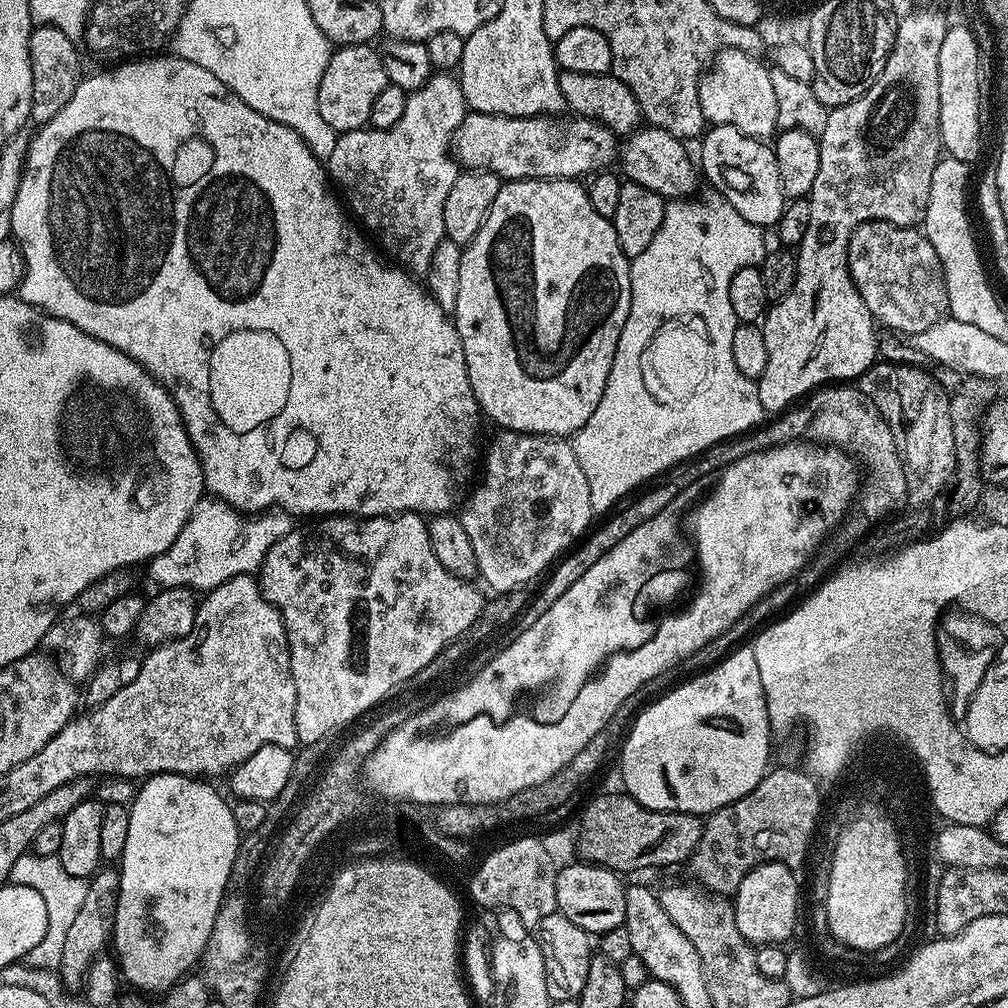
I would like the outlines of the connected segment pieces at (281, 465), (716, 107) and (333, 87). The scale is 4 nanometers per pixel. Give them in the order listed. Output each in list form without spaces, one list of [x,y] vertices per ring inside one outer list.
[[[156,54],[156,55],[153,55],[153,56],[152,56],[152,57],[151,57],[151,58],[132,58],[132,59],[129,59],[129,60],[128,60],[128,61],[127,61],[127,62],[120,62],[120,63],[117,63],[117,64],[120,64],[120,65],[118,65],[118,66],[117,66],[117,68],[112,68],[112,69],[110,69],[110,70],[109,70],[109,72],[100,72],[100,73],[98,73],[98,74],[97,74],[97,76],[88,76],[88,75],[85,75],[85,76],[84,76],[84,77],[83,77],[83,79],[81,79],[81,82],[80,82],[80,85],[78,85],[78,86],[77,86],[77,88],[76,88],[76,89],[75,89],[75,90],[74,90],[74,98],[70,98],[70,102],[66,102],[66,106],[62,106],[62,110],[58,110],[58,114],[57,114],[57,115],[56,115],[56,116],[55,116],[55,117],[54,117],[54,119],[53,119],[53,120],[51,120],[51,121],[50,121],[50,122],[46,122],[46,123],[45,123],[45,124],[44,124],[44,125],[43,125],[43,126],[42,126],[42,127],[41,127],[41,128],[40,128],[40,129],[39,129],[39,131],[37,131],[37,132],[40,132],[40,133],[38,133],[38,134],[37,134],[37,136],[35,136],[35,135],[33,135],[33,136],[32,136],[32,137],[31,137],[31,140],[30,140],[30,143],[29,143],[29,146],[28,146],[28,154],[27,154],[27,156],[25,156],[25,157],[24,157],[24,167],[23,167],[23,171],[21,171],[21,173],[20,173],[20,185],[19,185],[19,186],[18,186],[18,190],[17,190],[17,191],[16,191],[16,197],[15,197],[15,198],[14,198],[14,206],[13,206],[13,207],[12,207],[12,231],[11,231],[11,235],[12,235],[12,236],[13,236],[13,237],[14,237],[14,240],[15,240],[15,243],[16,243],[16,244],[17,244],[17,245],[18,245],[18,247],[19,247],[19,250],[20,250],[20,253],[22,253],[22,255],[23,255],[23,256],[24,256],[24,279],[23,279],[23,280],[21,280],[21,282],[20,282],[20,287],[19,287],[19,289],[18,289],[18,296],[19,296],[19,299],[22,299],[22,300],[25,300],[25,302],[26,302],[26,303],[28,303],[28,304],[30,304],[30,305],[32,305],[32,307],[34,307],[34,308],[39,308],[39,309],[41,309],[41,310],[43,310],[43,311],[45,311],[45,312],[47,312],[47,313],[48,313],[48,315],[49,315],[49,316],[57,316],[57,317],[58,317],[58,318],[59,318],[59,319],[60,319],[60,320],[65,320],[65,321],[66,321],[66,322],[70,322],[70,323],[71,323],[71,324],[73,324],[73,325],[74,325],[74,326],[78,326],[78,330],[82,330],[82,331],[83,331],[83,332],[85,332],[85,333],[86,333],[86,334],[90,334],[90,335],[91,335],[91,336],[93,336],[93,337],[94,337],[94,338],[98,338],[98,339],[99,339],[99,340],[101,340],[101,341],[102,341],[102,342],[106,342],[106,343],[107,343],[107,344],[109,344],[109,345],[110,345],[110,346],[114,346],[114,347],[115,347],[115,348],[117,348],[117,349],[118,349],[118,350],[122,350],[122,354],[126,354],[126,355],[127,355],[127,356],[129,356],[129,357],[130,357],[130,358],[134,358],[134,359],[135,359],[135,360],[137,360],[137,361],[138,361],[138,362],[139,362],[139,364],[141,364],[141,365],[142,365],[142,367],[144,367],[144,369],[145,369],[145,370],[146,370],[146,371],[148,371],[148,373],[150,373],[150,374],[151,374],[151,375],[152,375],[152,376],[153,376],[153,378],[154,378],[154,379],[156,379],[156,381],[158,381],[158,382],[159,382],[159,384],[163,384],[163,385],[164,385],[164,388],[165,388],[165,390],[167,390],[167,391],[168,391],[168,393],[169,393],[169,394],[170,394],[170,395],[171,395],[171,396],[172,396],[172,397],[173,397],[173,398],[174,398],[174,402],[175,402],[175,403],[176,403],[176,405],[177,405],[177,406],[178,406],[178,410],[179,410],[179,411],[180,411],[180,416],[181,416],[181,418],[182,418],[182,419],[184,419],[184,428],[185,428],[185,429],[186,429],[186,430],[187,430],[187,432],[188,432],[188,437],[189,437],[189,438],[190,438],[190,442],[191,442],[191,443],[192,443],[192,445],[193,445],[193,446],[194,446],[194,450],[195,450],[195,451],[196,451],[196,457],[198,457],[198,459],[199,459],[199,460],[200,460],[200,465],[201,465],[201,466],[202,466],[202,474],[203,474],[203,475],[204,475],[204,487],[205,487],[205,489],[207,489],[207,491],[208,491],[208,492],[209,492],[209,493],[211,493],[211,495],[212,495],[212,496],[213,496],[213,497],[215,497],[215,499],[217,499],[217,500],[221,500],[221,501],[222,501],[222,503],[224,503],[224,504],[228,504],[228,505],[229,505],[229,506],[230,506],[230,507],[232,507],[232,508],[235,508],[235,509],[236,509],[236,511],[237,511],[237,512],[242,512],[242,513],[245,513],[245,514],[263,514],[263,513],[265,513],[265,512],[267,512],[267,511],[269,511],[269,510],[272,510],[272,509],[275,509],[275,508],[277,508],[277,509],[280,509],[280,510],[283,510],[283,511],[285,511],[285,512],[287,512],[287,513],[289,513],[289,514],[291,514],[291,515],[292,515],[292,516],[293,516],[293,517],[296,517],[296,518],[299,518],[299,516],[312,516],[312,517],[308,517],[308,518],[327,518],[327,517],[329,517],[329,516],[355,516],[355,517],[357,517],[357,518],[367,518],[367,517],[370,517],[370,516],[394,516],[394,515],[397,515],[397,514],[399,514],[399,513],[401,513],[401,512],[419,512],[419,513],[421,513],[421,514],[448,514],[448,513],[451,513],[451,512],[452,512],[452,511],[453,511],[453,509],[455,509],[455,508],[456,508],[456,507],[457,507],[457,504],[456,504],[456,495],[458,495],[458,494],[459,494],[459,492],[460,492],[460,487],[462,487],[462,486],[463,486],[463,484],[464,484],[464,483],[466,483],[466,482],[467,482],[467,480],[468,480],[468,467],[470,467],[470,466],[471,466],[471,464],[472,464],[472,459],[474,459],[474,458],[475,458],[475,456],[476,456],[476,427],[478,427],[478,426],[479,426],[479,424],[480,424],[480,420],[481,420],[481,421],[482,421],[482,413],[481,413],[481,411],[480,411],[480,406],[479,406],[479,404],[477,404],[477,403],[476,403],[476,399],[475,399],[475,398],[474,398],[474,394],[473,394],[473,393],[472,393],[472,387],[471,387],[471,386],[470,386],[470,378],[469,378],[469,377],[468,377],[468,371],[467,371],[467,370],[466,370],[466,358],[465,358],[465,357],[464,357],[464,351],[463,351],[463,350],[462,350],[462,342],[461,342],[461,341],[460,341],[460,335],[458,335],[458,334],[457,334],[457,332],[456,332],[456,326],[455,326],[455,323],[453,323],[453,321],[452,321],[452,320],[451,320],[451,319],[450,319],[450,316],[449,316],[449,313],[446,313],[446,312],[443,312],[443,310],[441,310],[441,309],[440,309],[440,307],[439,307],[439,306],[438,306],[438,302],[437,302],[437,301],[436,301],[436,299],[434,299],[434,298],[433,298],[433,296],[432,296],[432,294],[431,294],[431,292],[429,292],[429,291],[427,291],[427,290],[425,290],[425,289],[424,289],[424,288],[423,288],[423,287],[421,287],[421,285],[420,285],[420,288],[421,288],[421,289],[420,289],[420,288],[419,288],[419,286],[418,286],[418,285],[416,285],[416,284],[415,284],[415,282],[414,282],[414,281],[412,281],[412,280],[415,280],[415,279],[413,279],[413,277],[412,277],[412,276],[411,276],[411,275],[409,275],[409,273],[408,273],[408,272],[407,272],[407,271],[405,271],[405,269],[403,269],[403,268],[401,268],[401,267],[399,267],[399,266],[393,266],[393,265],[392,265],[392,264],[391,264],[391,263],[388,263],[388,264],[389,264],[389,265],[388,265],[388,264],[383,264],[383,262],[382,262],[382,261],[380,261],[380,260],[379,260],[379,258],[378,258],[378,257],[376,257],[376,252],[377,252],[377,249],[376,249],[376,248],[375,248],[375,247],[373,247],[373,248],[374,248],[374,249],[372,249],[372,248],[371,248],[371,246],[370,246],[370,245],[368,245],[368,244],[367,244],[367,242],[366,242],[366,241],[364,241],[364,236],[365,236],[365,233],[364,233],[364,232],[363,232],[363,231],[361,231],[361,229],[360,229],[360,228],[359,228],[359,227],[357,227],[357,225],[356,225],[356,224],[355,224],[355,223],[353,223],[353,221],[352,221],[352,220],[351,220],[351,219],[349,219],[349,217],[348,217],[348,216],[347,216],[347,215],[346,215],[346,212],[345,212],[345,209],[344,209],[344,208],[343,208],[343,207],[342,207],[342,204],[341,204],[341,201],[340,201],[340,200],[339,200],[339,199],[338,199],[338,196],[337,196],[337,193],[336,193],[336,192],[335,192],[335,191],[333,191],[333,189],[332,189],[332,188],[331,188],[331,187],[330,187],[330,177],[329,177],[329,175],[328,175],[328,173],[327,173],[327,171],[326,171],[326,168],[325,168],[325,165],[324,165],[324,164],[323,164],[323,163],[322,163],[322,162],[321,162],[321,161],[320,161],[320,159],[319,159],[319,158],[317,158],[317,157],[316,157],[316,156],[315,156],[315,154],[313,154],[313,153],[312,153],[312,152],[311,152],[311,150],[310,150],[310,149],[308,149],[308,147],[307,147],[307,146],[306,146],[306,142],[305,142],[305,141],[304,141],[304,140],[303,140],[303,139],[302,139],[302,137],[301,137],[301,136],[300,136],[300,135],[298,135],[298,133],[296,133],[296,132],[294,132],[294,131],[292,131],[292,130],[290,130],[290,129],[289,129],[289,128],[287,128],[287,127],[286,127],[286,126],[282,126],[282,125],[281,125],[281,124],[279,124],[279,123],[278,123],[278,122],[274,122],[274,121],[273,121],[273,120],[271,120],[271,119],[270,119],[270,118],[266,118],[266,117],[265,117],[265,116],[263,116],[263,115],[262,115],[262,114],[258,114],[258,110],[254,110],[254,109],[253,109],[253,108],[251,108],[251,107],[250,107],[250,106],[246,106],[246,102],[242,102],[242,101],[241,101],[241,100],[239,100],[239,99],[238,99],[238,97],[237,97],[237,96],[236,96],[236,95],[234,95],[234,94],[233,94],[233,92],[232,92],[232,91],[230,91],[230,90],[229,90],[229,88],[228,88],[228,87],[227,87],[227,86],[226,86],[226,85],[225,85],[225,84],[223,84],[223,83],[222,83],[222,82],[218,82],[218,78],[214,78],[214,74],[210,74],[210,70],[202,70],[202,66],[198,66],[198,65],[197,65],[197,64],[195,64],[195,63],[194,63],[194,62],[190,62],[190,61],[189,61],[189,60],[183,60],[183,59],[182,59],[182,57],[181,57],[181,56],[177,56],[177,55],[175,55],[175,54],[169,54],[169,56],[160,56],[160,55],[164,55],[164,54]]]
[[[726,48],[717,52],[710,67],[700,77],[698,102],[702,106],[704,119],[709,125],[729,124],[742,130],[742,134],[753,136],[755,140],[764,140],[777,135],[778,102],[774,99],[772,72],[764,69],[756,59],[755,55],[741,52],[739,48]]]
[[[345,44],[328,57],[328,65],[318,86],[318,114],[337,134],[365,127],[374,98],[388,85],[384,59],[372,44]]]

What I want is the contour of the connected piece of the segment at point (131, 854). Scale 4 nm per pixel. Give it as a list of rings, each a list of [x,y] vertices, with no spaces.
[[[163,772],[147,777],[139,785],[135,800],[128,808],[130,835],[126,837],[126,850],[118,861],[120,893],[114,948],[116,944],[121,977],[127,983],[129,980],[140,994],[167,993],[195,969],[192,968],[195,964],[197,967],[210,930],[214,930],[214,918],[229,891],[228,879],[236,864],[242,833],[234,822],[232,804],[224,801],[208,784],[211,783],[195,776]]]

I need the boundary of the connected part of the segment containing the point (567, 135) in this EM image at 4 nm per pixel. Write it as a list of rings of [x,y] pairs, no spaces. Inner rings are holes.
[[[469,111],[454,130],[450,151],[457,164],[465,169],[480,168],[484,172],[493,172],[504,182],[570,180],[607,169],[611,165],[608,163],[618,156],[617,137],[595,120],[568,119],[572,120],[542,116],[495,116]]]

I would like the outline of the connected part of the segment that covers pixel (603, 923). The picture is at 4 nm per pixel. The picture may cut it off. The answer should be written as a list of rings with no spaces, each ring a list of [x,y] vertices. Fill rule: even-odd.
[[[579,862],[580,864],[568,864],[559,869],[556,873],[556,907],[574,926],[582,926],[589,934],[599,934],[606,930],[614,930],[621,927],[626,918],[626,887],[625,881],[611,868],[602,868],[599,864],[589,864]]]

